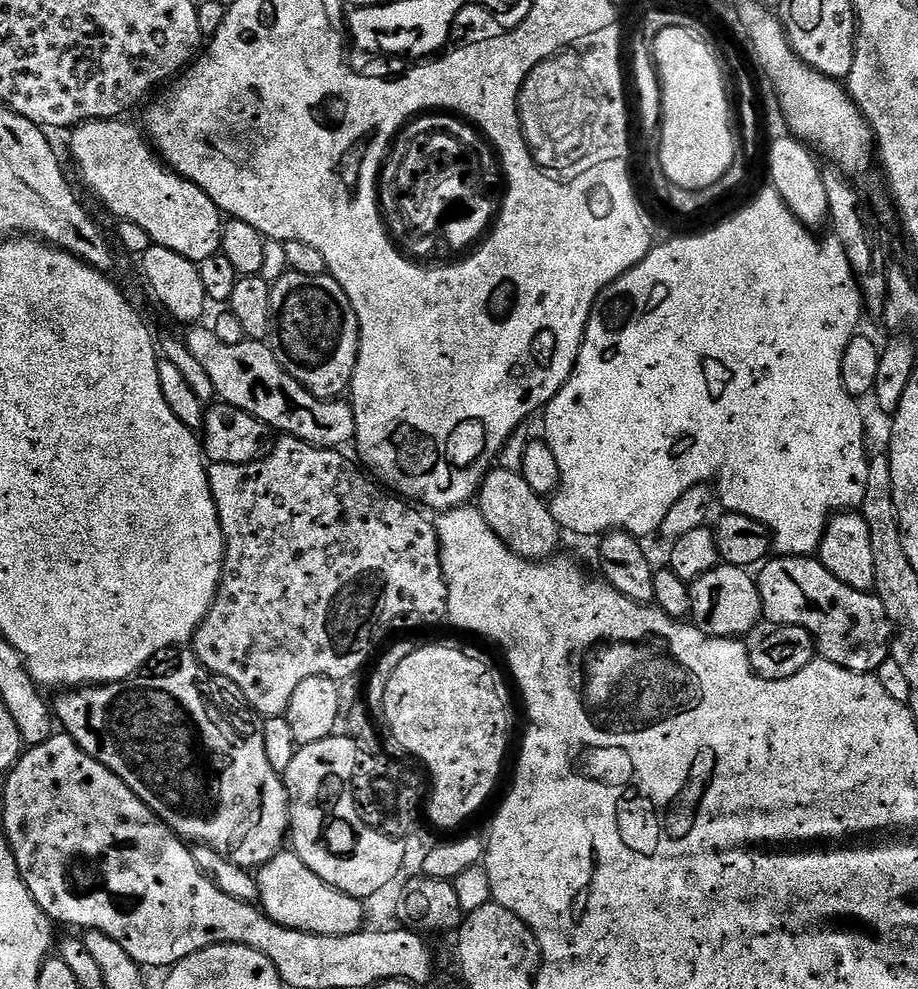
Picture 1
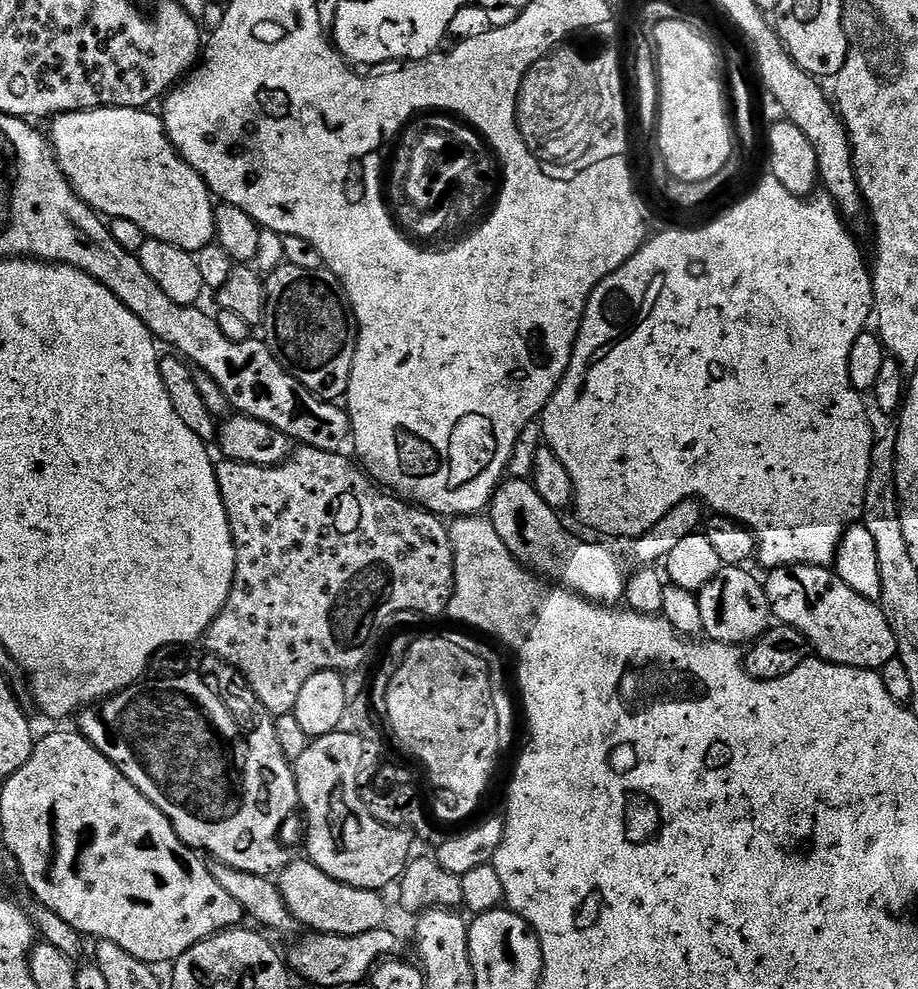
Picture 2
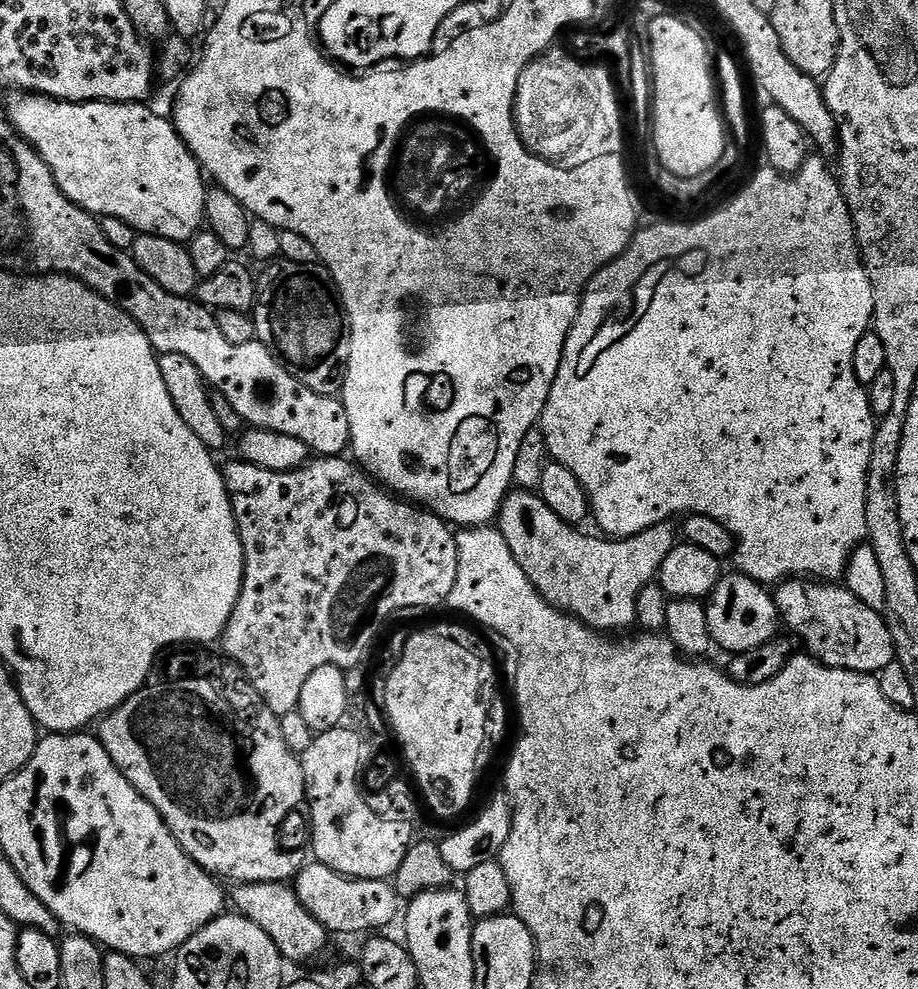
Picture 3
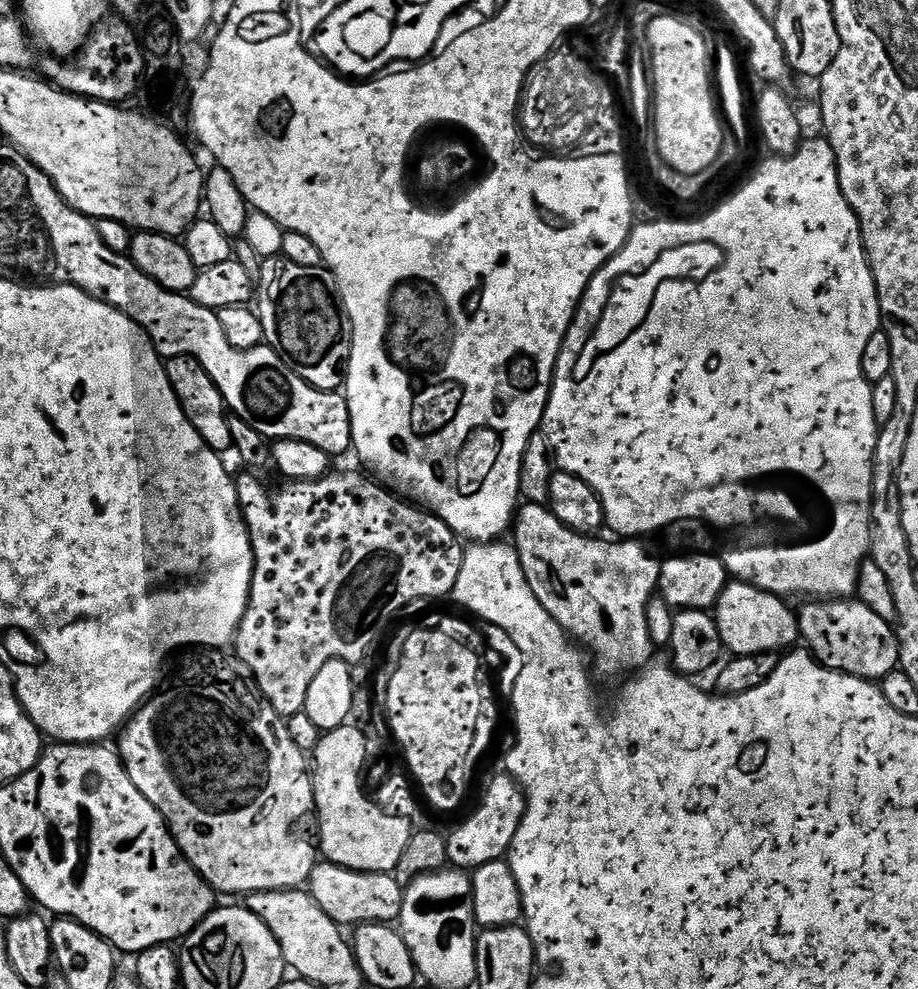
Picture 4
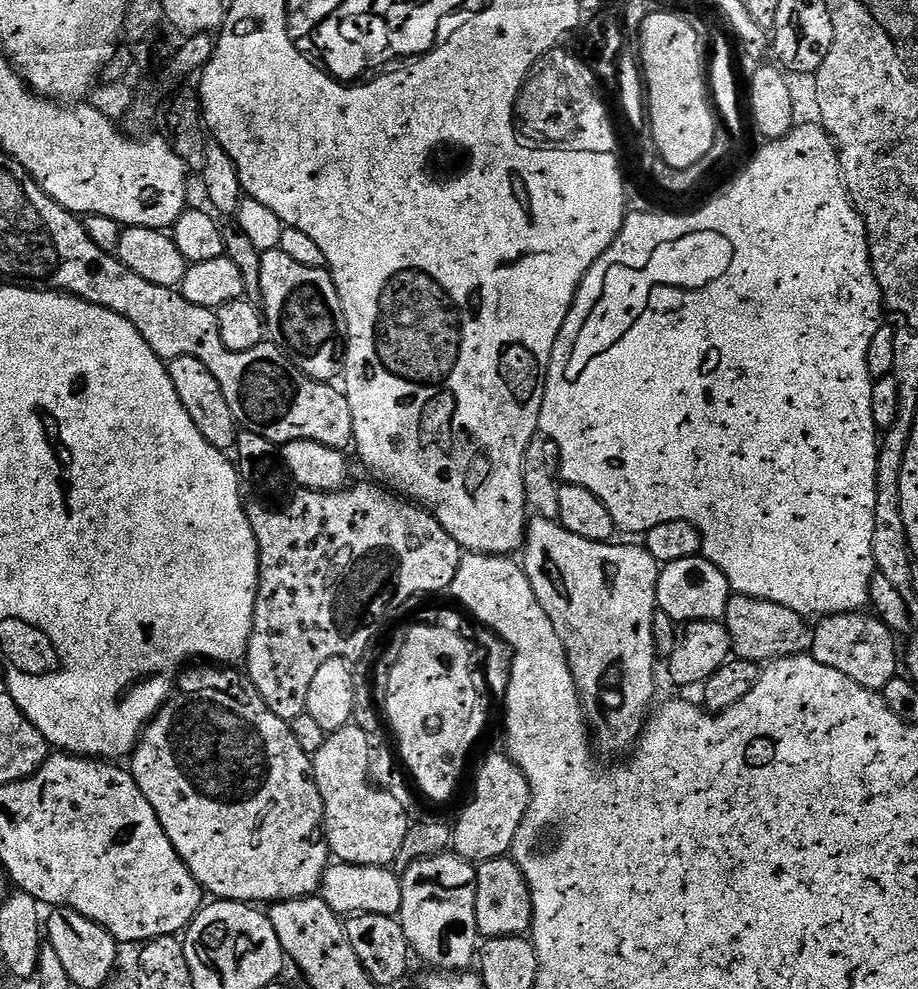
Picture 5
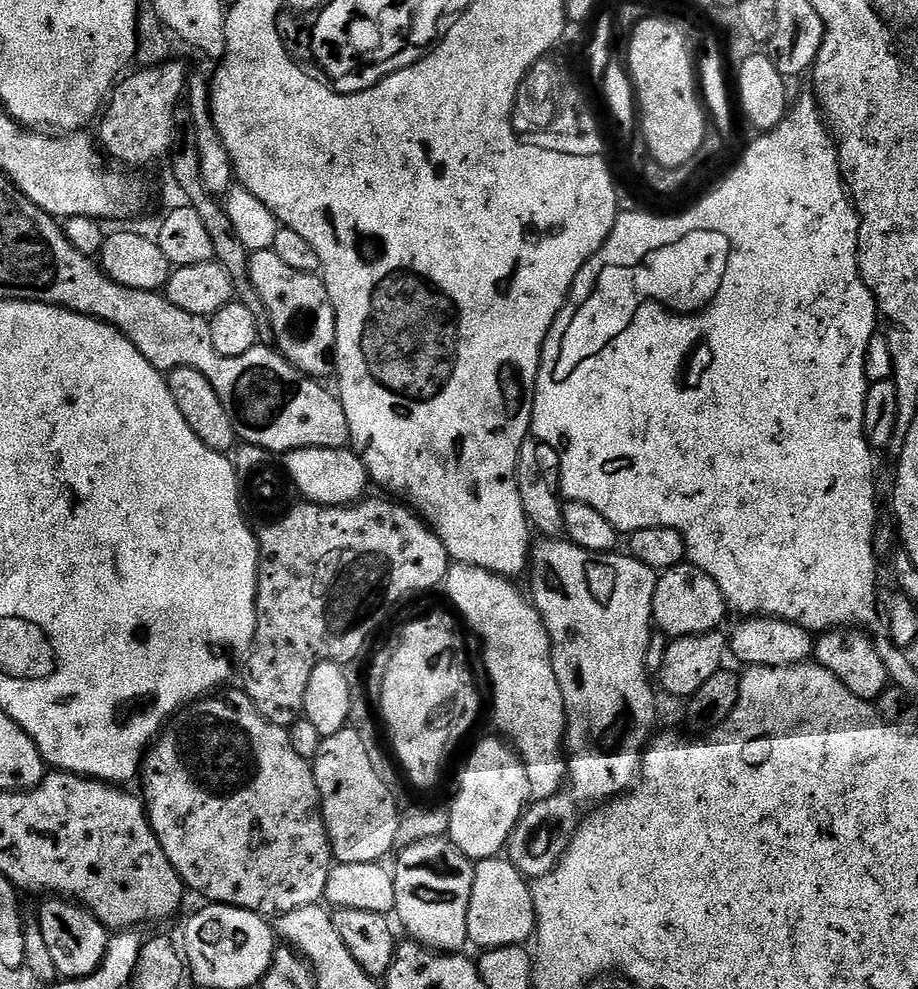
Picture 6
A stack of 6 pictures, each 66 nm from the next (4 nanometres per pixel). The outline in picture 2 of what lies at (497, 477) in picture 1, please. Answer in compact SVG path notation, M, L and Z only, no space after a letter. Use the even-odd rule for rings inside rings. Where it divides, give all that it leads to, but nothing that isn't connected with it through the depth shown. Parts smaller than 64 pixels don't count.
M505 479L492 495L490 519L498 538L510 554L529 572L553 585L566 588L593 604L616 606L623 601L626 571L608 548L579 540L560 521L561 513L538 498L538 490L527 479Z

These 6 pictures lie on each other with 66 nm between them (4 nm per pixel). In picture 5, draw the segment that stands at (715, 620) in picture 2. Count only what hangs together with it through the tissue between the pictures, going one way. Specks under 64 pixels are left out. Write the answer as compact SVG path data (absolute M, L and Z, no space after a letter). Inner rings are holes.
M733 595L723 623L730 634L733 653L742 660L771 662L783 656L803 656L812 651L813 625L794 610L774 602Z

